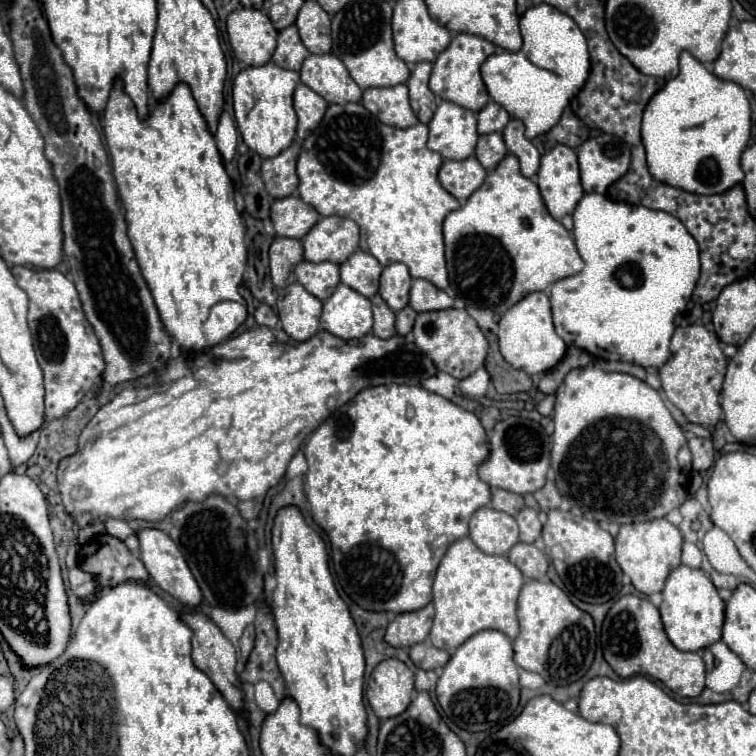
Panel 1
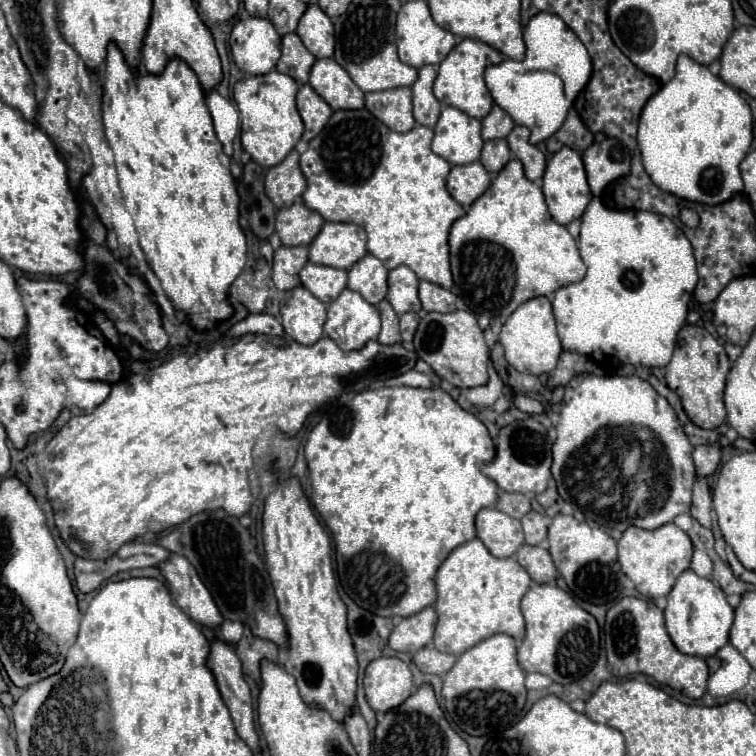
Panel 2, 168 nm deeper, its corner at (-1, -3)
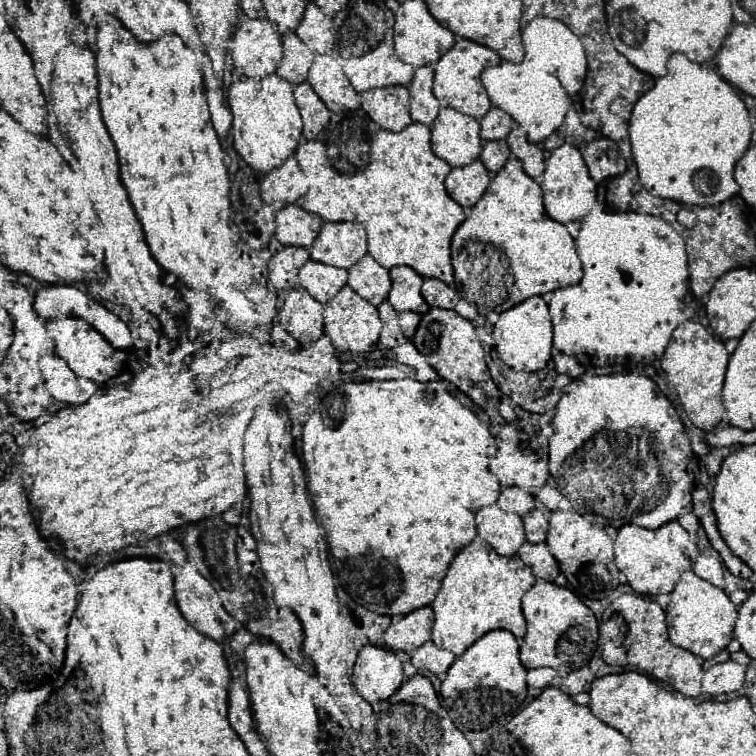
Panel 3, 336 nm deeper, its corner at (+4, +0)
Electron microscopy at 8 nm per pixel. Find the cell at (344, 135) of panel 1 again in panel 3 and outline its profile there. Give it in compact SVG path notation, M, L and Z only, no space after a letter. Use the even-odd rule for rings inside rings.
M357 107L357 109L337 109L337 111L333 111L333 113L329 115L329 121L325 121L325 125L321 127L321 133L317 133L315 139L309 139L309 141L305 141L305 143L299 143L299 145L295 147L295 151L293 151L295 161L297 161L297 165L301 167L301 171L305 173L307 181L313 181L313 193L305 193L305 195L299 199L299 205L303 207L303 203L305 203L305 209L307 209L309 213L321 215L323 221L357 221L357 223L365 225L365 231L367 231L367 251L369 251L369 255L371 255L379 265L383 265L383 267L387 267L387 269L391 269L391 267L395 267L395 265L409 265L409 267L413 267L421 277L437 277L437 279L441 279L441 281L445 281L447 284L452 284L454 282L454 274L451 265L451 235L453 235L453 231L457 229L457 225L465 219L465 209L463 209L457 201L453 201L453 199L447 195L443 181L445 181L445 177L447 177L447 173L449 173L451 167L449 167L443 159L437 159L437 157L431 153L431 147L429 147L429 145L431 145L431 129L429 129L427 125L423 125L423 123L411 123L411 125L405 127L403 131L391 133L391 131L387 131L387 129L377 127L377 125L365 115L365 111L363 111L361 107Z

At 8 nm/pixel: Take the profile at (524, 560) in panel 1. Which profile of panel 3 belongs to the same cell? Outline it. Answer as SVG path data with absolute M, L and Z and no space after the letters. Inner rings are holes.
M527 541L521 543L521 549L517 549L517 557L529 567L529 571L541 579L541 581L555 581L559 567L557 561L551 557L551 553L547 551L547 545L531 545Z

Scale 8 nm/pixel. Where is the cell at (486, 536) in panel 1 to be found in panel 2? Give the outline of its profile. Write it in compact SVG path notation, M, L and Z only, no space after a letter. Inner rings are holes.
M484 508L478 512L476 536L496 558L514 556L524 542L520 520L506 516L496 508Z

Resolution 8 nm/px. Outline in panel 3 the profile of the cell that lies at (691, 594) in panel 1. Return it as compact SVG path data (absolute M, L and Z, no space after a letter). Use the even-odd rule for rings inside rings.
M685 573L683 579L675 585L671 593L671 603L665 609L667 613L667 627L671 641L693 653L695 657L709 659L717 651L721 651L727 641L731 639L731 627L735 619L735 605L727 599L723 591L709 585L707 581L699 579L695 573Z

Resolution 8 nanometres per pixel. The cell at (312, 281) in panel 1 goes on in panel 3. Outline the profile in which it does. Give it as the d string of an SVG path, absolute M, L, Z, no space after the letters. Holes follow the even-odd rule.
M307 259L299 269L299 281L313 299L325 303L347 285L347 271Z

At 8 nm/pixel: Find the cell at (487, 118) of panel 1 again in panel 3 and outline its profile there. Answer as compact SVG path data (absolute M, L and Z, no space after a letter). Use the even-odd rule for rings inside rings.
M491 105L489 113L479 117L479 125L481 125L481 139L491 141L491 139L503 139L511 127L513 119L509 117L509 113L501 111L497 105Z

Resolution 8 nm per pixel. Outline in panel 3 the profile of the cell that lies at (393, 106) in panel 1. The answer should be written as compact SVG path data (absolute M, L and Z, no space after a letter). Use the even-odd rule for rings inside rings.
M391 85L361 93L363 111L383 129L401 131L413 119L409 115L410 93L407 87Z

